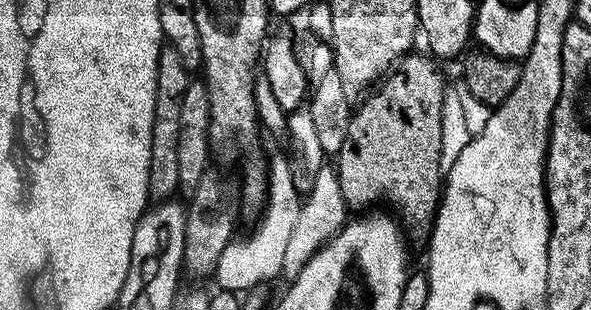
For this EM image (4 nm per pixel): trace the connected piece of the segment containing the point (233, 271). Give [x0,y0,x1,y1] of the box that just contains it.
[215,173,302,293]

